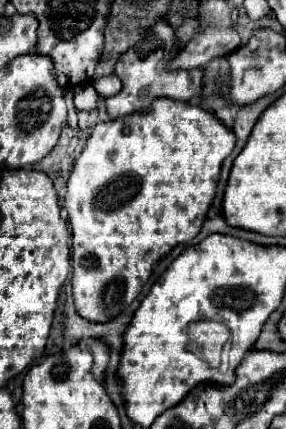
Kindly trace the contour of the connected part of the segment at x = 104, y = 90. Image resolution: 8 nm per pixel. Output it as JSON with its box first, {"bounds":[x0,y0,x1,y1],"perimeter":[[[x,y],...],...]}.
{"bounds":[91,75,121,97],"perimeter":[[[103,75],[103,77],[97,77],[91,81],[91,85],[95,87],[95,91],[103,97],[111,97],[111,95],[117,95],[121,91],[121,81],[115,77],[115,75]]]}

